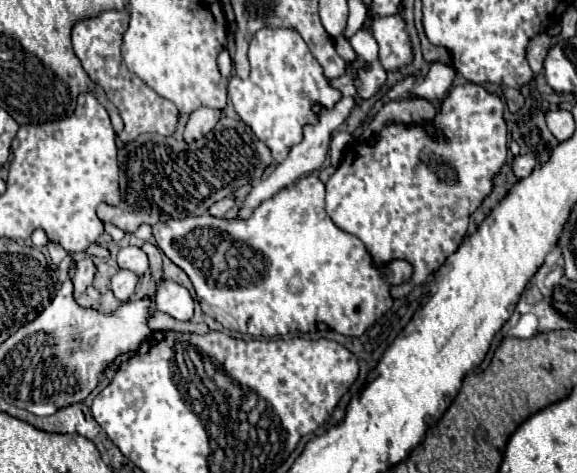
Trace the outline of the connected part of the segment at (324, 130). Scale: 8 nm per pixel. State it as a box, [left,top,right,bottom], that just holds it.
[236,67,354,219]

